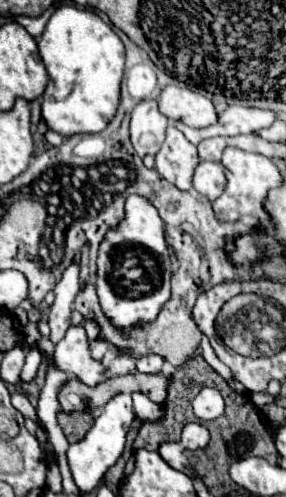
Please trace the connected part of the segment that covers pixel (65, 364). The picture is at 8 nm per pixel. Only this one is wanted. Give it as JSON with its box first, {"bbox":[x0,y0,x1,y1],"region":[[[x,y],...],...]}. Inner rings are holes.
{"bbox":[53,325,105,387],"region":[[[71,325],[67,329],[65,337],[55,345],[53,357],[55,357],[55,365],[59,365],[59,369],[75,375],[89,387],[95,387],[97,383],[101,383],[105,379],[103,363],[91,357],[85,327]]]}

